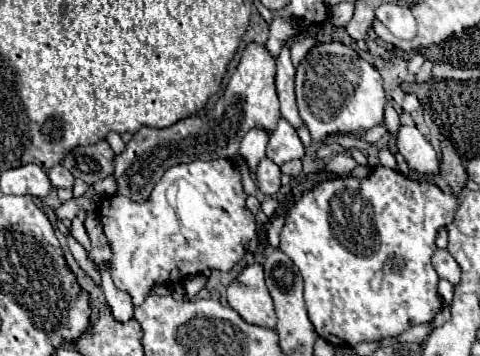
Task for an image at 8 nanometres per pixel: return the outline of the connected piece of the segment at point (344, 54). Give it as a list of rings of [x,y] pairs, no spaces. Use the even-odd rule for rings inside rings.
[[[319,43],[297,67],[297,107],[313,141],[331,133],[365,133],[383,123],[385,91],[379,71],[343,43]]]

